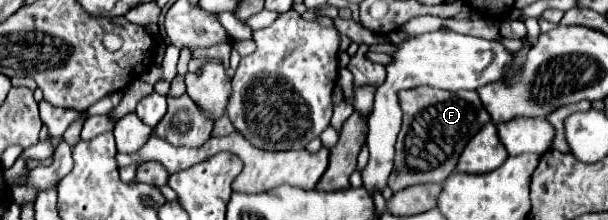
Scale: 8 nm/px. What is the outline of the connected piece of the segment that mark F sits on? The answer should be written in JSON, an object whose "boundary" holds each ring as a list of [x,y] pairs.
{"boundary":[[[418,86],[402,90],[398,98],[404,112],[404,122],[396,142],[394,170],[388,178],[388,186],[392,188],[392,192],[400,192],[414,184],[444,182],[456,170],[458,158],[468,140],[486,122],[490,122],[490,114],[482,106],[478,92],[446,92],[430,86]]]}

